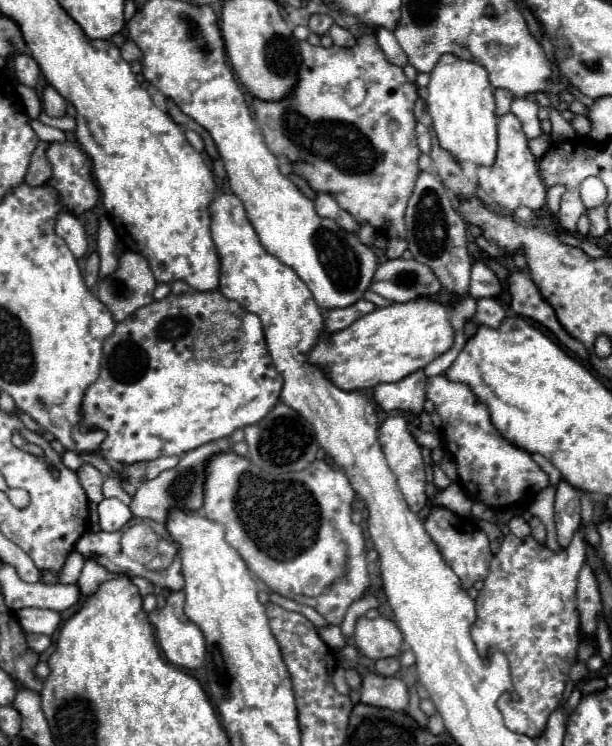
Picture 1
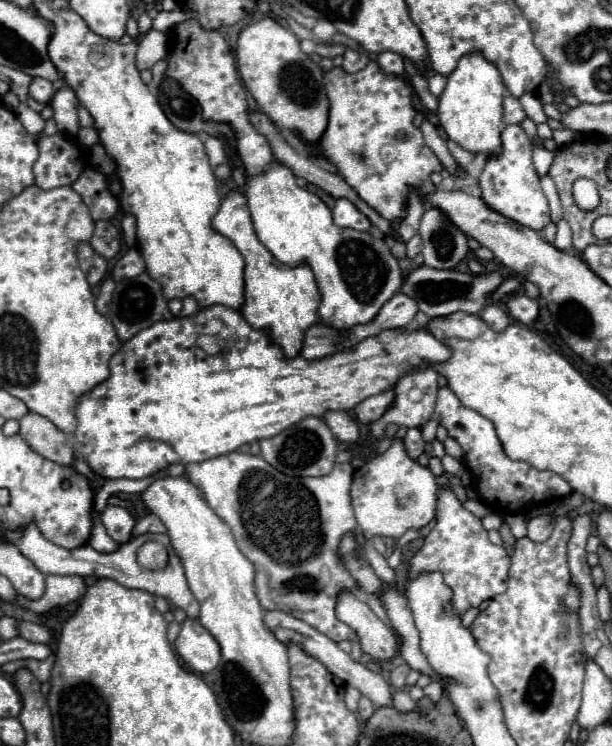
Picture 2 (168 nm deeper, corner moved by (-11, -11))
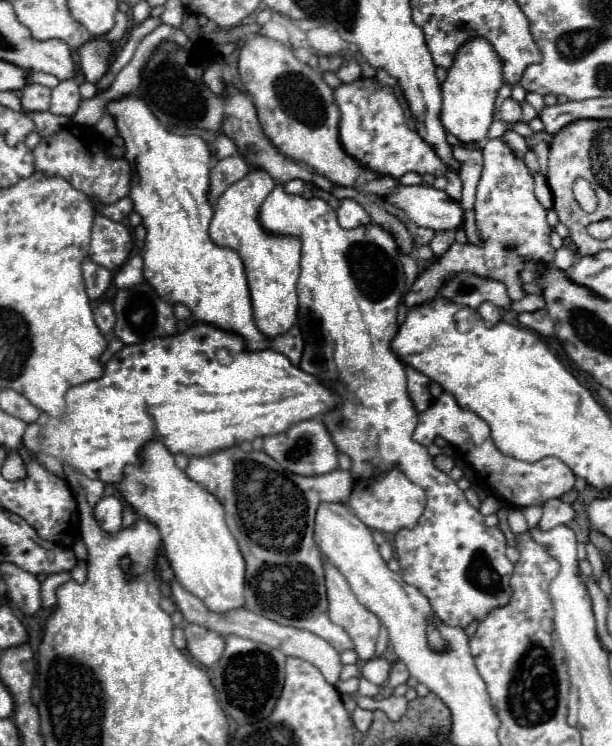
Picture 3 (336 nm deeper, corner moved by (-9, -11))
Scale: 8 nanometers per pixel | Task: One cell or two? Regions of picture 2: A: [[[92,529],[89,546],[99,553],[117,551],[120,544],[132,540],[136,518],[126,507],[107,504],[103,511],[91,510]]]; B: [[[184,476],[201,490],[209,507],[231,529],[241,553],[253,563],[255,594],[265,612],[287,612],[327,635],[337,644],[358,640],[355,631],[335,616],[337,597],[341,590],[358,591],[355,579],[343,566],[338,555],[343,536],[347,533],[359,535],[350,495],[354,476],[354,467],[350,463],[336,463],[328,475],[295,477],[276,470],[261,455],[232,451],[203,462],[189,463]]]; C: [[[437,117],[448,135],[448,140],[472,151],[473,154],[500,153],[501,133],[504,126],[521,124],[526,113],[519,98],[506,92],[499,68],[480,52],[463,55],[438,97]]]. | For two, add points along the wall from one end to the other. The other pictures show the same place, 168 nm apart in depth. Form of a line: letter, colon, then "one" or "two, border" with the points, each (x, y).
A: two, border (99, 512), (100, 521), (106, 532), (119, 544)
B: one
C: two, border (507, 93), (502, 98), (501, 104), (501, 120), (504, 125)

